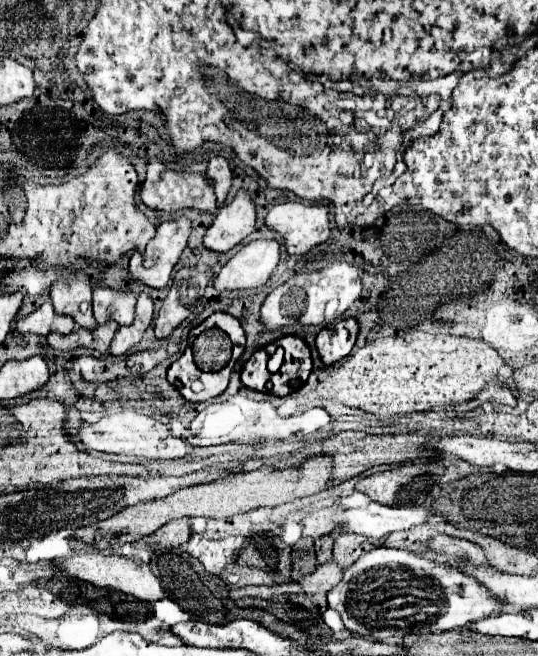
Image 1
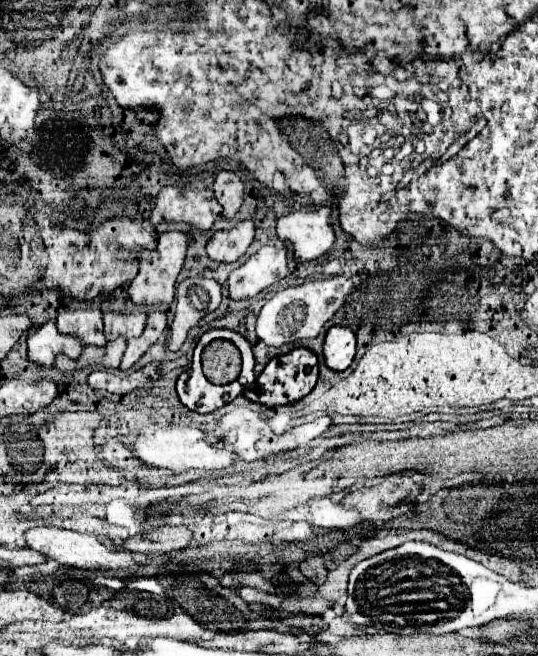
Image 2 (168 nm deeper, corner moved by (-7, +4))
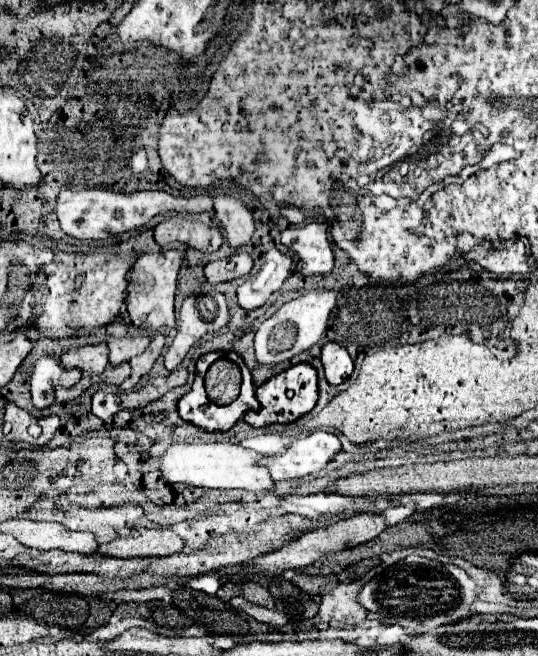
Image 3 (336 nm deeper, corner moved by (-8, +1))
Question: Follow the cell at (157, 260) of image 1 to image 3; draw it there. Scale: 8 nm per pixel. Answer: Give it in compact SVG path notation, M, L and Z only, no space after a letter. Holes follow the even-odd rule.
M164 250L160 254L144 254L136 260L136 264L128 272L128 314L136 328L146 330L160 330L160 328L174 328L174 290L178 284L178 270L180 270L182 254L178 250Z

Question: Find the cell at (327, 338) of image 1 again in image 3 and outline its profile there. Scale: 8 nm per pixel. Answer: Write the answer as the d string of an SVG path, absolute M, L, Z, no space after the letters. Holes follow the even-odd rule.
M336 342L324 344L320 360L322 360L322 366L324 366L326 380L332 386L340 384L344 378L348 378L352 374L352 368L354 368L352 358L342 344L336 344Z

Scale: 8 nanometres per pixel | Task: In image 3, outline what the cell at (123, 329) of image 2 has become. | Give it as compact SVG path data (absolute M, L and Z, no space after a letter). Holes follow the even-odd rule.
M134 336L134 338L110 338L110 366L118 366L122 362L130 362L132 356L142 354L150 344L148 336Z

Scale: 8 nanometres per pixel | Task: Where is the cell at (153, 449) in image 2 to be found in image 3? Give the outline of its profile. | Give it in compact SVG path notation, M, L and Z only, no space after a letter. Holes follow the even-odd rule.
M172 444L170 450L160 458L162 474L168 478L168 482L184 482L200 488L242 488L250 492L264 492L274 488L274 480L270 472L262 466L258 466L260 456L240 444Z

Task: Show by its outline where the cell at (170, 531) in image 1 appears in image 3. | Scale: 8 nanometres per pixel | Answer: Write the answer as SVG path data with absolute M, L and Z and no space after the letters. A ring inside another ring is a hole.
M140 530L140 536L122 536L108 544L100 544L98 554L130 558L130 556L170 556L182 552L184 540L172 530Z

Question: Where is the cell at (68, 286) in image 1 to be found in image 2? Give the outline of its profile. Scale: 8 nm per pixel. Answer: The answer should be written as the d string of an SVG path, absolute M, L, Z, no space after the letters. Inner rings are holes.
M63 309L57 315L57 327L61 333L71 333L81 339L83 345L105 345L101 309Z

